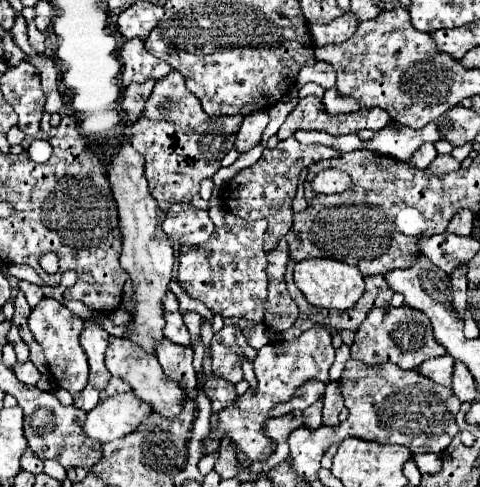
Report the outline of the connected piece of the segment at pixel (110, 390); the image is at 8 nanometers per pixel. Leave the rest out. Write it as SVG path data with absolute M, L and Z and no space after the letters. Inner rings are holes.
M112 378L110 380L110 384L106 386L106 390L102 392L102 400L106 400L106 398L110 398L110 396L116 396L116 394L122 394L122 392L130 392L130 386L124 382L124 380L120 380L120 378Z

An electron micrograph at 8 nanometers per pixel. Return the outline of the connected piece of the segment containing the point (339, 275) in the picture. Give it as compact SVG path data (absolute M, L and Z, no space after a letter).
M312 258L298 262L294 266L294 282L302 290L306 300L320 308L346 310L352 308L364 294L364 276L358 272L358 268L332 258Z

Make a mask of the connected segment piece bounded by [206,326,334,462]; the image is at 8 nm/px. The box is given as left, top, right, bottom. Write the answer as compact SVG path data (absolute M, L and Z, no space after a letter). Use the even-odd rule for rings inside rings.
M322 326L302 332L302 336L292 342L282 340L262 346L258 350L258 356L254 358L254 372L258 378L258 386L242 394L232 408L226 408L218 414L218 426L208 436L206 454L214 452L218 448L220 436L226 434L240 446L240 450L248 456L248 460L252 462L266 460L276 450L276 440L264 434L264 424L272 418L270 416L272 408L276 404L292 400L294 392L298 392L298 388L306 384L306 380L328 382L328 370L332 362L334 362L334 346L330 344L330 332Z

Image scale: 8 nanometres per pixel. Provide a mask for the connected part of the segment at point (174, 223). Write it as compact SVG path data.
M174 204L166 212L162 230L178 244L198 246L210 238L214 224L208 216L208 210L198 210L192 204Z

